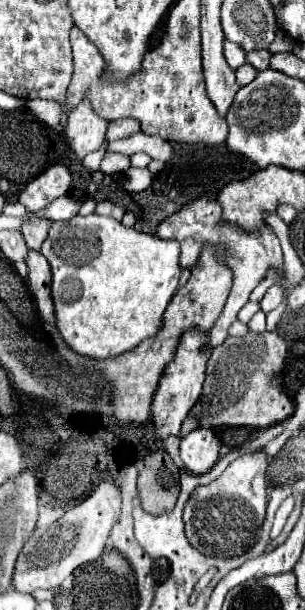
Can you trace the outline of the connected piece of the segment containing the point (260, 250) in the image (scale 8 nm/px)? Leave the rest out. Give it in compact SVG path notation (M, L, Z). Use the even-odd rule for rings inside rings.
M200 197L196 201L190 201L180 211L176 211L168 219L164 219L158 225L156 235L160 239L176 239L180 243L180 247L182 247L180 267L182 269L192 269L198 263L198 257L202 253L204 243L208 243L214 249L222 249L222 253L224 253L222 263L228 265L234 273L234 283L232 283L232 291L230 291L230 297L226 301L226 307L224 307L222 315L216 319L216 325L210 329L210 349L224 343L224 339L228 337L228 327L236 321L236 313L248 303L252 289L266 277L268 269L276 269L276 273L280 273L282 279L286 275L284 263L282 263L284 259L282 259L280 241L278 241L276 233L272 233L272 227L262 225L258 231L242 231L236 225L224 223L222 221L222 207L216 199Z

